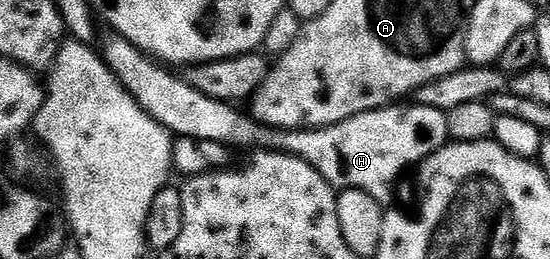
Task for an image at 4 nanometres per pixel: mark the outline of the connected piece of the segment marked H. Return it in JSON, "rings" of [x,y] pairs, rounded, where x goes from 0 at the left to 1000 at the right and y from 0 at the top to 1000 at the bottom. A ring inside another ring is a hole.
{"rings":[[[211,131],[200,135],[200,154],[191,170],[187,228],[193,255],[213,290],[213,313],[229,340],[253,394],[267,440],[275,440],[305,510],[313,510],[316,529],[362,533],[376,548],[398,548],[411,564],[431,571],[453,571],[451,579],[480,579],[484,587],[520,587],[531,602],[549,602],[596,710],[607,730],[625,734],[644,726],[660,734],[675,749],[696,795],[707,795],[715,772],[715,722],[722,710],[722,691],[742,656],[749,633],[764,637],[778,602],[789,602],[800,571],[807,571],[818,552],[816,452],[807,432],[778,417],[756,394],[745,398],[745,417],[736,409],[709,409],[704,417],[684,417],[673,432],[653,440],[645,456],[631,456],[609,486],[593,494],[562,494],[556,502],[520,502],[516,494],[487,494],[473,463],[462,463],[458,444],[436,432],[436,413],[422,402],[407,402],[391,378],[376,378],[376,363],[362,363],[355,332],[347,332],[327,290],[313,293],[305,259],[295,255],[276,216],[264,212],[256,189],[247,185],[236,154]]]}

